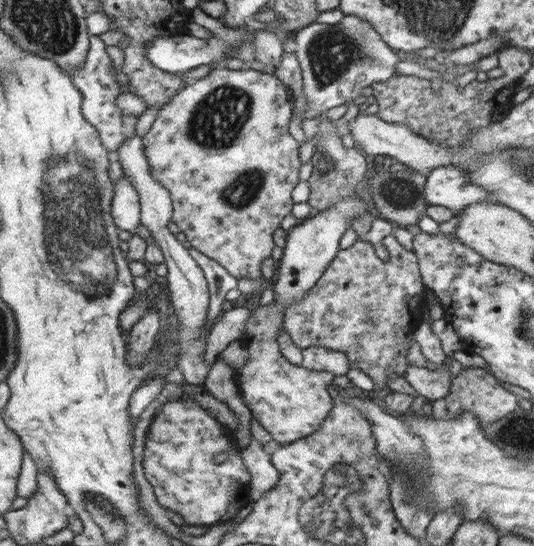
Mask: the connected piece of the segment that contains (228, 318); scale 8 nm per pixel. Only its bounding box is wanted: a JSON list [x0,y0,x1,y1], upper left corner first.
[205,307,251,367]

